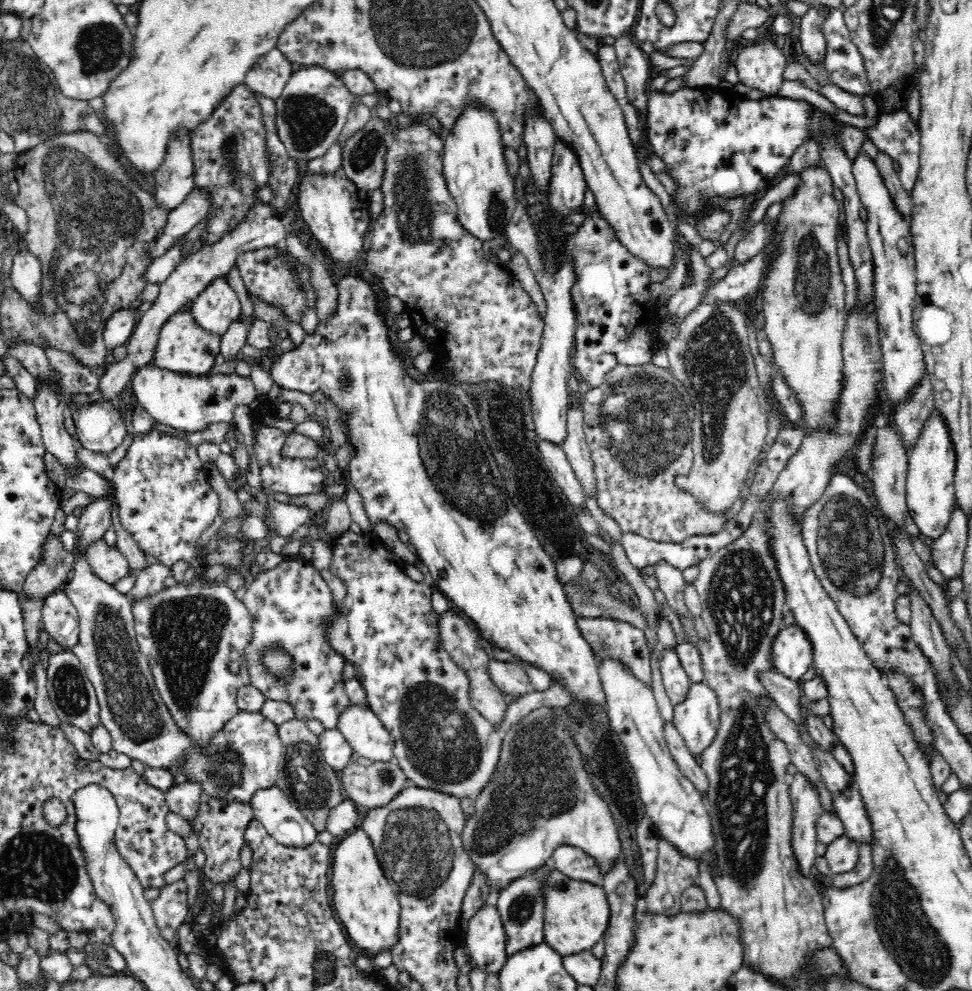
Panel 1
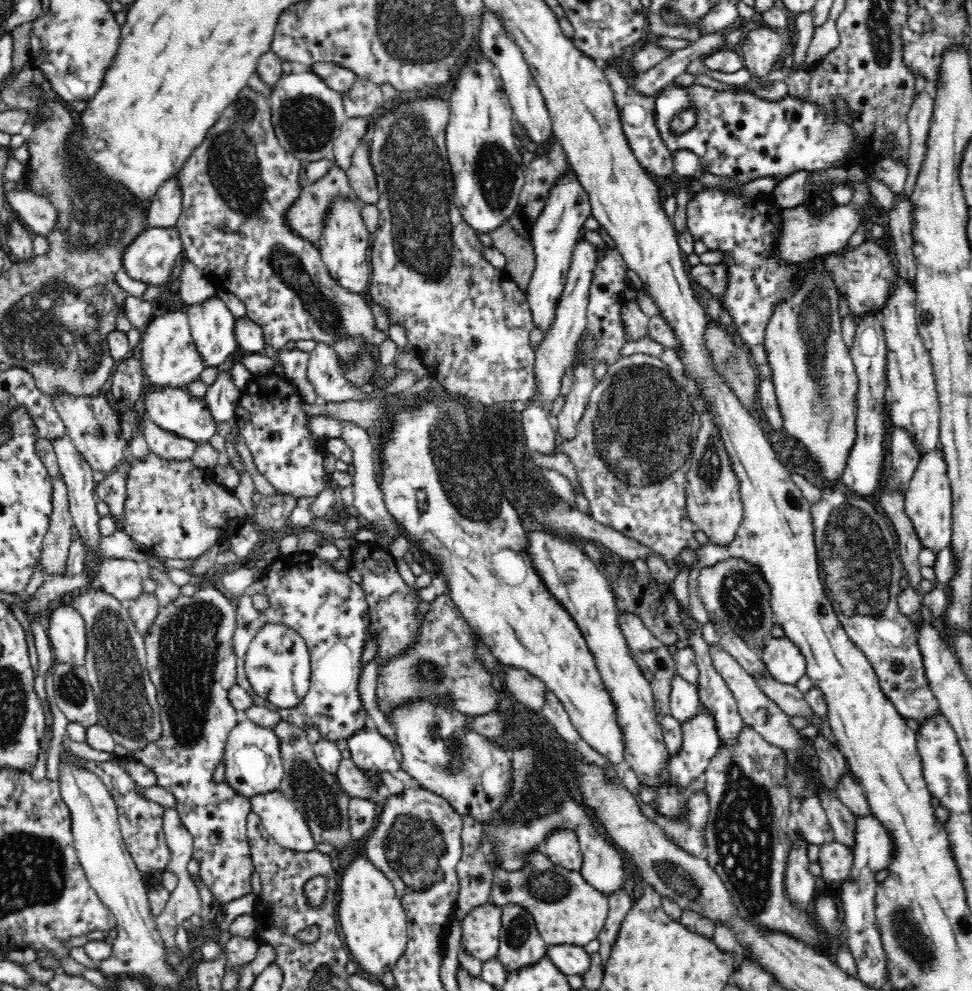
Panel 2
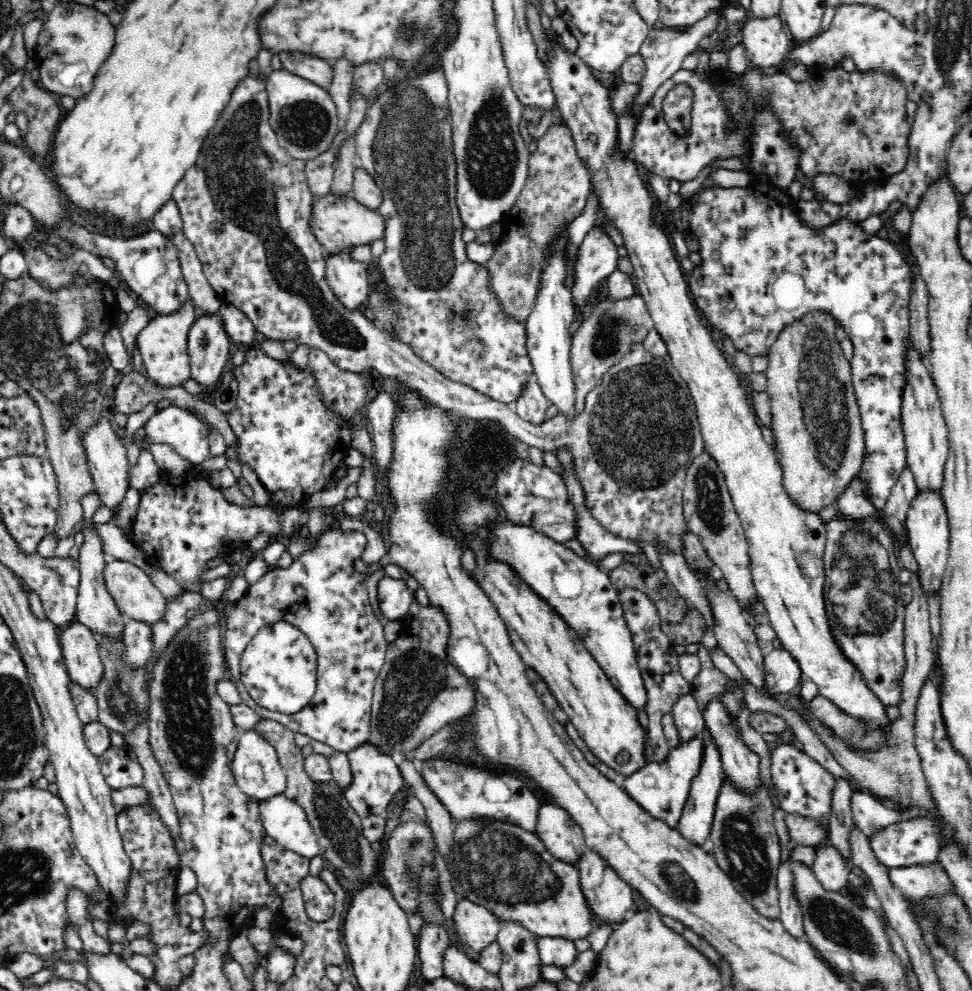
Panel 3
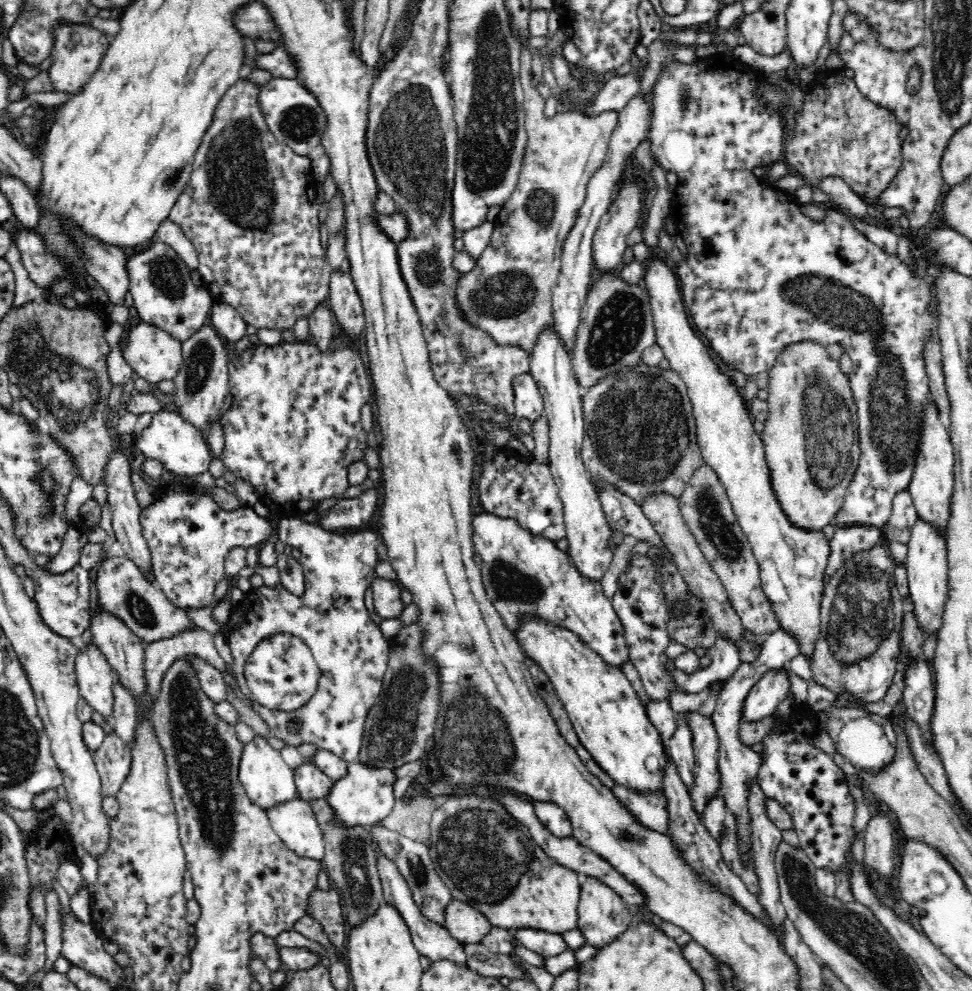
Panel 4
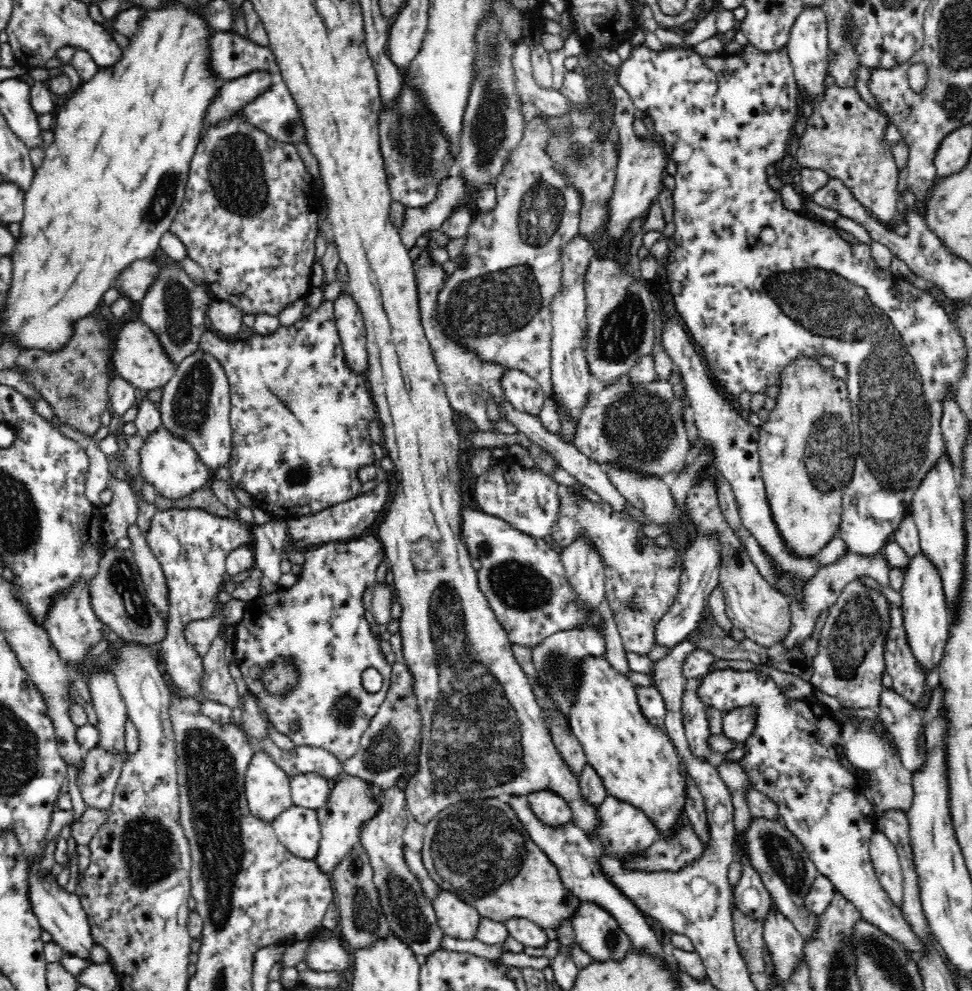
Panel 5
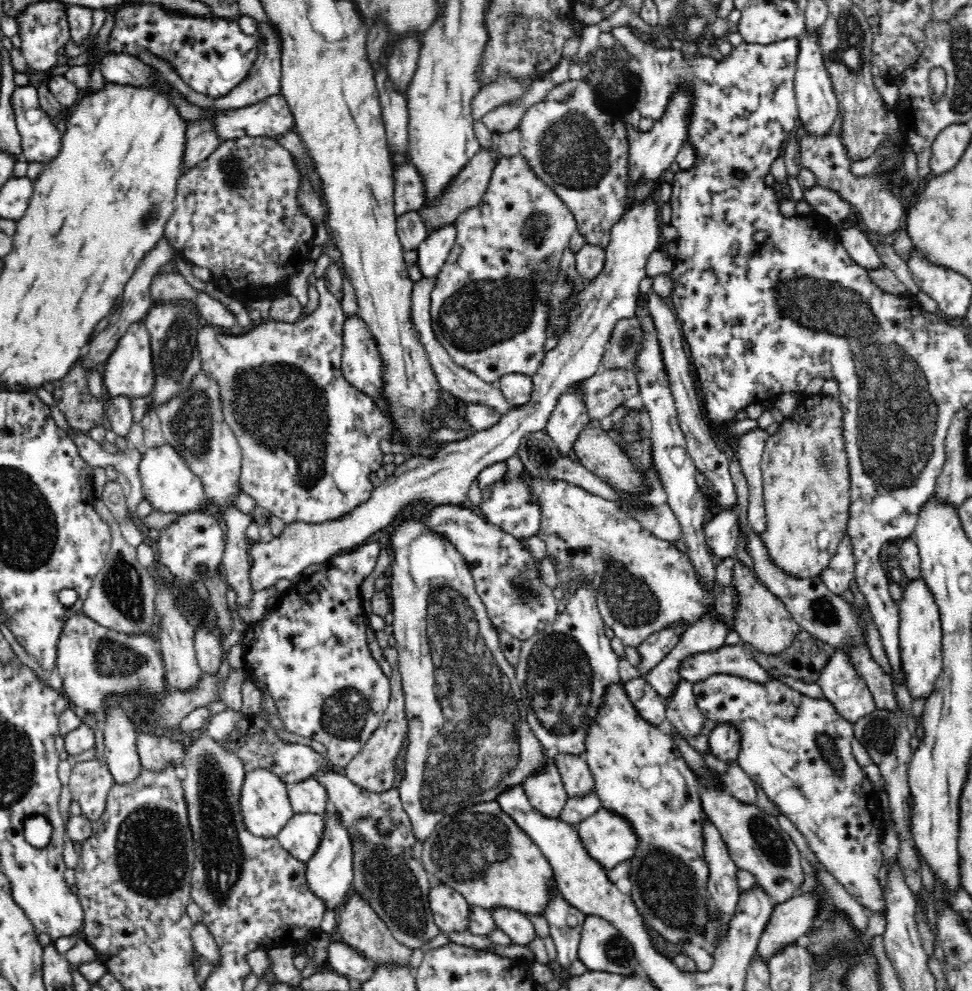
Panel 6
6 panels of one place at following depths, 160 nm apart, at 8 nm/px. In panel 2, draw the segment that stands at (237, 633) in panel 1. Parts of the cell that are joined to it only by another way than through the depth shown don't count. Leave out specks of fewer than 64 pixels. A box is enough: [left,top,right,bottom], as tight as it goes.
[131,584,254,904]

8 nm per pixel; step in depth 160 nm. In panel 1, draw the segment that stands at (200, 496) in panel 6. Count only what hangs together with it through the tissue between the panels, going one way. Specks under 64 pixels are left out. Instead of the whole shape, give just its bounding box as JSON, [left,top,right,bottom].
[129,363,256,432]

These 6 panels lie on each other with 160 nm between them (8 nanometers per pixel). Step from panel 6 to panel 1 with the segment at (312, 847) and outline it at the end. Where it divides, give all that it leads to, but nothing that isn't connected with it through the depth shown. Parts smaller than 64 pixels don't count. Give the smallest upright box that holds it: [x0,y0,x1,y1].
[249,786,316,847]

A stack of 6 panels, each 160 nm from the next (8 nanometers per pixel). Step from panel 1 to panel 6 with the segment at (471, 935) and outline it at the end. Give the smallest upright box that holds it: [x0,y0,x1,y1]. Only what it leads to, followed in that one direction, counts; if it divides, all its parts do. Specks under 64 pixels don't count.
[429,883,472,933]

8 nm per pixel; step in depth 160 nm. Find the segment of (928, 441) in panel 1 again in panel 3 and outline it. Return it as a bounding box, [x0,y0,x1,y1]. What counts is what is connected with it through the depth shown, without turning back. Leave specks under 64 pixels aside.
[904,487,950,596]

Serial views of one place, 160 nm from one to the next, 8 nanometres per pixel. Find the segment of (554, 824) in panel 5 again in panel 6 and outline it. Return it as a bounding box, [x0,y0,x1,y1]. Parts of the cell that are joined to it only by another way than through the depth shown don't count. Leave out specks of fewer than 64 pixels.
[522,756,569,819]

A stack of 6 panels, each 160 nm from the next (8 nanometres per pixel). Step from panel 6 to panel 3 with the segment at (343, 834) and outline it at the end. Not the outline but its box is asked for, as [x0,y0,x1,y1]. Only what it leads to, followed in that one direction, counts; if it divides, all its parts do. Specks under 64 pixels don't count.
[344,741,406,815]

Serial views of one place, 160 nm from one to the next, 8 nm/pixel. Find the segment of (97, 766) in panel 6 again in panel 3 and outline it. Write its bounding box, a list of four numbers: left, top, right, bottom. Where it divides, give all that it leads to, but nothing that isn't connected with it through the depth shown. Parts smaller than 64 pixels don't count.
[98,744,144,789]

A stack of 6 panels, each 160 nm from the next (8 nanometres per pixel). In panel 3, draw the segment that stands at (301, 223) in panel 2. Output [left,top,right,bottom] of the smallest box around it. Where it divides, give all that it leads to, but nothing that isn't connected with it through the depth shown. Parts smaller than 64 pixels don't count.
[309,190,384,253]

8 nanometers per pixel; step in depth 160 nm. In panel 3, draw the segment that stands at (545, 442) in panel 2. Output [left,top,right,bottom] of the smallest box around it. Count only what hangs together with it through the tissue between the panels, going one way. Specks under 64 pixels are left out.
[513,374,548,426]

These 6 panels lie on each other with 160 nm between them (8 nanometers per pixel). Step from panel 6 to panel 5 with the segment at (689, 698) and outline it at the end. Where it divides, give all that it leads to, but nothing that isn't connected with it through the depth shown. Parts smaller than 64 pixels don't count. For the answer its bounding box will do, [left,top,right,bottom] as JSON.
[682,676,712,762]

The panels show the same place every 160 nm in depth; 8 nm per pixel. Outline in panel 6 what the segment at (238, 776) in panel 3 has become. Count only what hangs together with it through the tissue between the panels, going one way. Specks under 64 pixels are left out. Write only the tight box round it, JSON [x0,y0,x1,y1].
[240,767,295,837]

